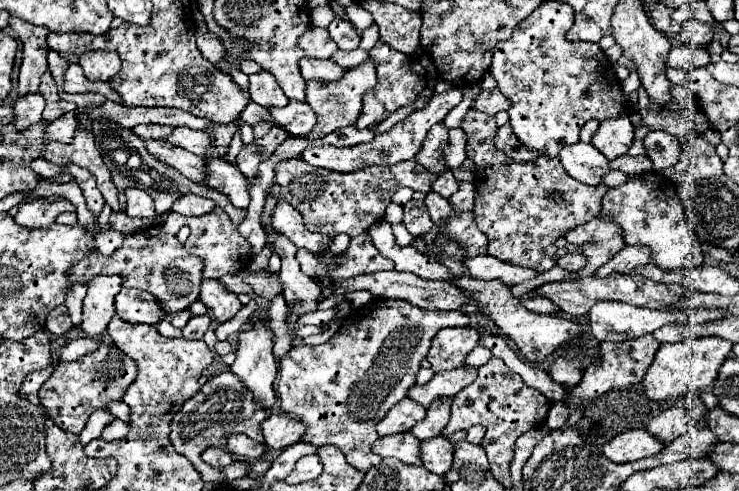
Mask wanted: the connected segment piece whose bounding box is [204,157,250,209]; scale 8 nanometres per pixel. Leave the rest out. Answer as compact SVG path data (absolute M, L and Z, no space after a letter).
M208 157L206 159L206 179L208 185L212 185L214 189L224 191L224 195L230 197L232 205L246 209L250 203L250 195L248 195L248 183L244 179L244 175L236 169L236 165L226 163L224 159L218 157Z

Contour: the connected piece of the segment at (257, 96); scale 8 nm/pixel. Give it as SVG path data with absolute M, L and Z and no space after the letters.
M260 71L250 75L250 99L264 107L284 107L288 105L288 97L282 93L278 81L268 73Z

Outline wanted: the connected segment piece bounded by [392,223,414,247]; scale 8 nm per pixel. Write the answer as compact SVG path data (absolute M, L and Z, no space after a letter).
M400 223L400 225L392 225L392 229L394 229L394 237L396 237L396 243L398 243L398 245L404 247L404 245L410 245L410 243L412 243L414 237L404 229L402 223Z

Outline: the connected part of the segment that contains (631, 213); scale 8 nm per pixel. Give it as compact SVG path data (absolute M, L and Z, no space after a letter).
M656 171L630 177L628 183L608 189L602 201L602 213L612 215L620 223L626 245L648 247L652 263L664 271L700 267L704 263L700 241L686 221L676 185Z

